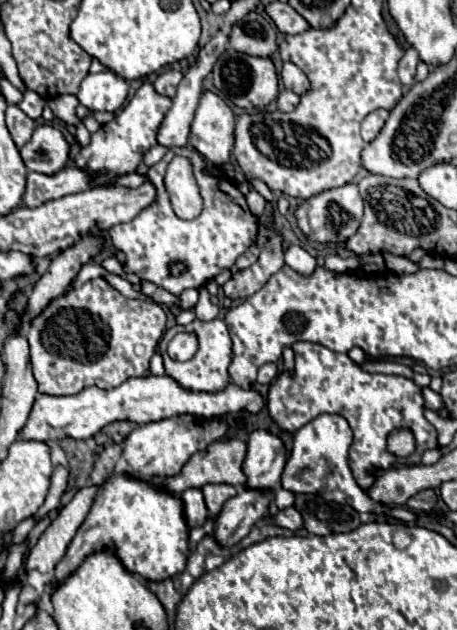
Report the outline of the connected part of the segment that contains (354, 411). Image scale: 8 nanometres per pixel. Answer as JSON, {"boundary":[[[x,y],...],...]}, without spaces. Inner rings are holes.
{"boundary":[[[294,342],[294,372],[282,370],[270,384],[266,408],[276,426],[288,434],[294,434],[316,416],[330,412],[348,420],[354,432],[354,444],[350,452],[350,468],[358,486],[368,492],[376,480],[376,470],[388,470],[392,466],[414,466],[426,450],[436,446],[436,428],[424,418],[424,396],[420,386],[410,378],[396,374],[370,374],[362,372],[348,354],[338,354],[326,346],[314,342]],[[396,428],[412,430],[416,438],[416,452],[408,458],[392,456],[386,450],[386,438]]]}

